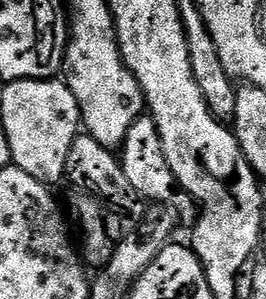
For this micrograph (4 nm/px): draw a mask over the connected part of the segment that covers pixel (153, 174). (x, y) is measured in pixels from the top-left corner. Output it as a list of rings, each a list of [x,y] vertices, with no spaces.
[[[145,113],[130,125],[124,142],[118,151],[120,164],[124,166],[126,181],[136,190],[136,194],[156,205],[171,207],[176,212],[181,224],[195,224],[198,218],[198,204],[180,187],[162,149],[162,137],[158,133],[158,125],[152,120],[151,114]]]

